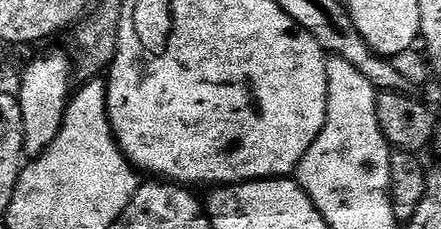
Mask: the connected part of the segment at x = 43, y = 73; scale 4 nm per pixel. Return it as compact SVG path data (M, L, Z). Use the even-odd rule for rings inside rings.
M48 53L28 65L24 78L20 81L18 96L22 107L22 127L24 128L24 152L39 155L54 141L68 109L69 100L74 92L74 61L64 53Z

